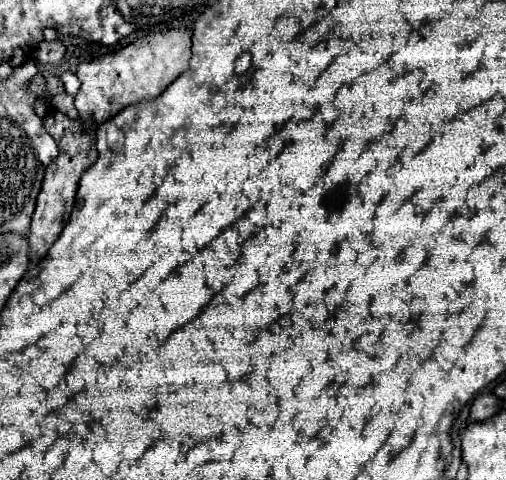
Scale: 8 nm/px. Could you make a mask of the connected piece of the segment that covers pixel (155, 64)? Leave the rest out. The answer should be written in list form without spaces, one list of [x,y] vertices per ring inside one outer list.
[[[176,28],[168,32],[152,32],[148,36],[136,38],[132,44],[78,64],[76,76],[80,80],[80,90],[74,96],[74,106],[84,124],[102,124],[112,118],[122,108],[152,100],[166,90],[172,80],[176,80],[190,62],[190,32],[186,28]]]

